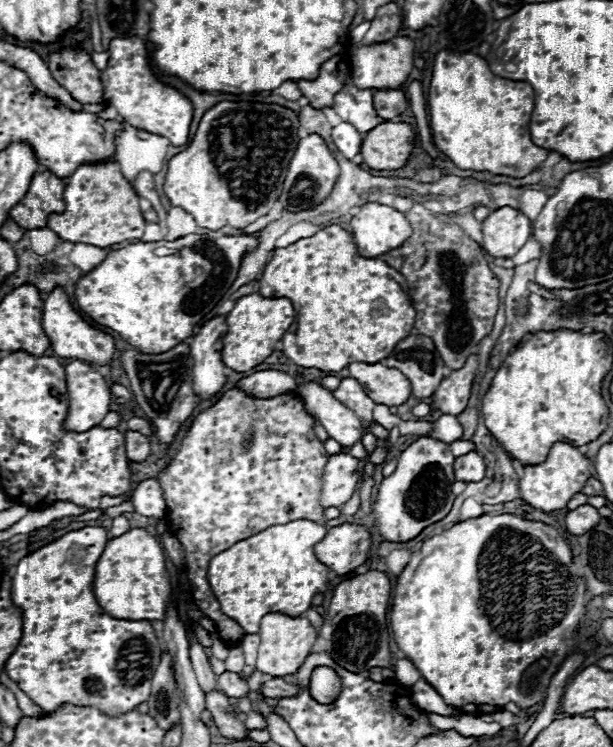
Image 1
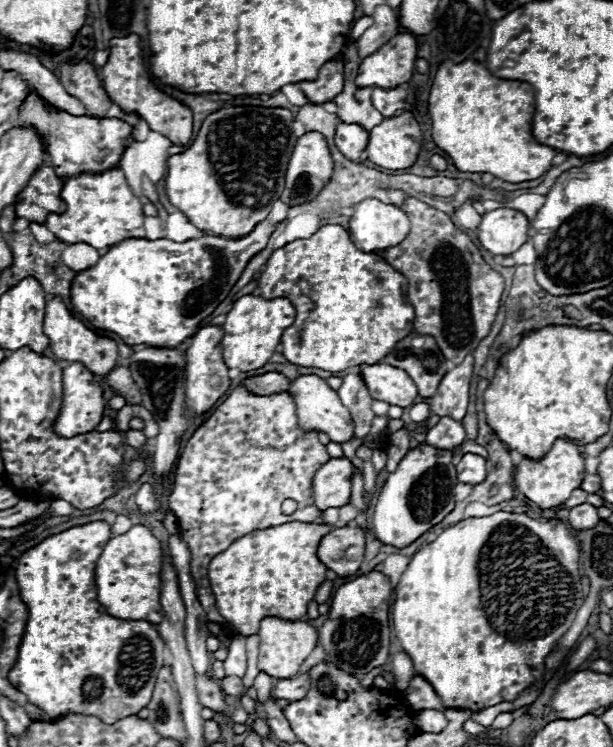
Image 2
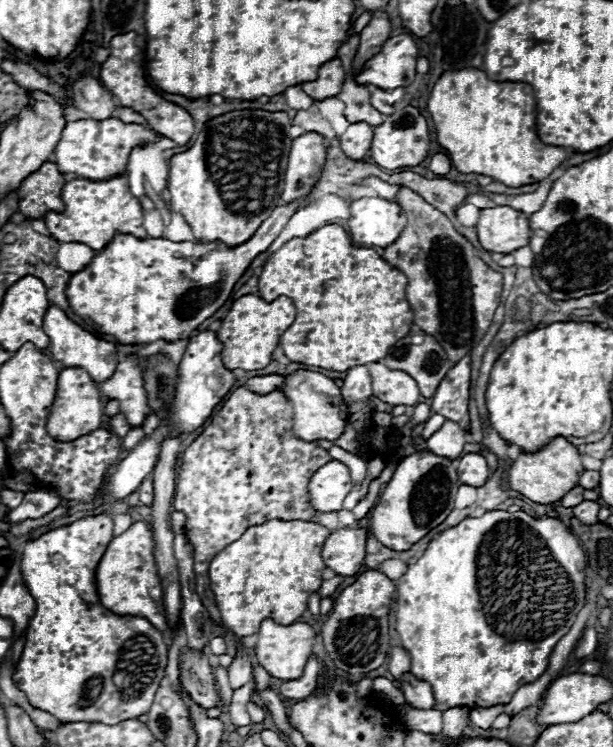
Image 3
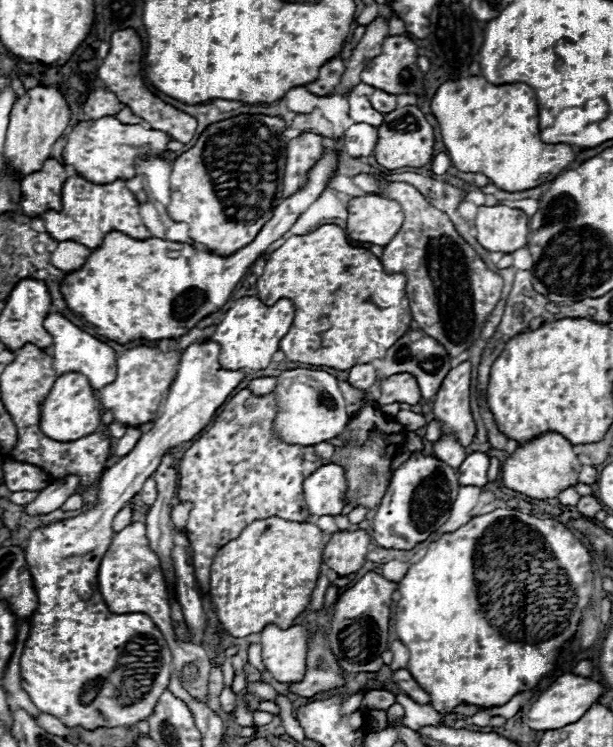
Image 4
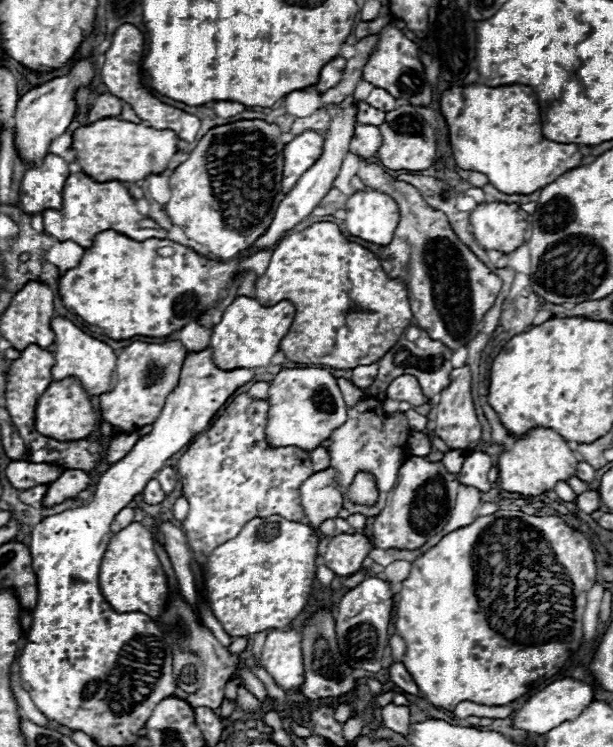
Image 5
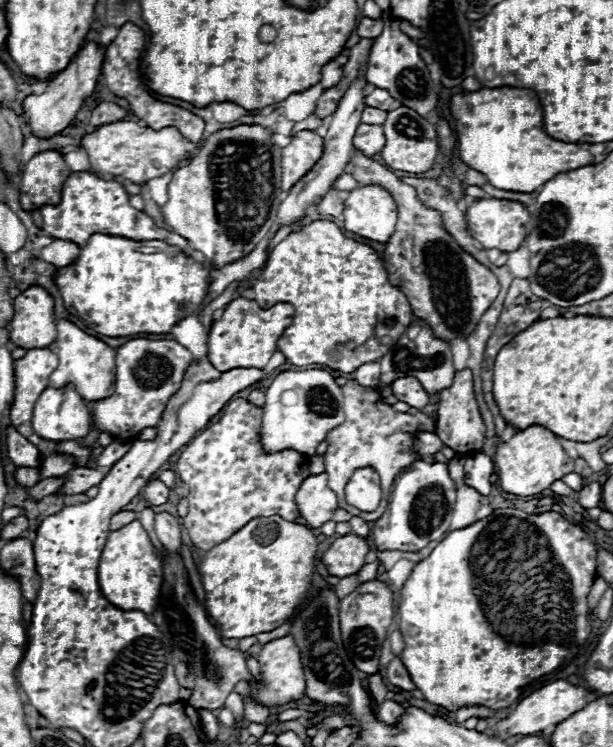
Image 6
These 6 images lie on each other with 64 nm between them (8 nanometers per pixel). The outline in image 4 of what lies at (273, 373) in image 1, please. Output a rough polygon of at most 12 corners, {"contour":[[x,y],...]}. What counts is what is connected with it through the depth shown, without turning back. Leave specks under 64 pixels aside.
{"contour":[[256,378],[250,382],[254,396],[270,394],[276,378]]}

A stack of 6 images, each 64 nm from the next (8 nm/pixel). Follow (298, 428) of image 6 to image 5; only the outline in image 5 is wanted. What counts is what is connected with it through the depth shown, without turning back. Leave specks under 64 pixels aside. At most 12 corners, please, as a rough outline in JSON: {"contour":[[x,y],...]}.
{"contour":[[282,370],[266,442],[316,450],[346,422],[336,378]]}

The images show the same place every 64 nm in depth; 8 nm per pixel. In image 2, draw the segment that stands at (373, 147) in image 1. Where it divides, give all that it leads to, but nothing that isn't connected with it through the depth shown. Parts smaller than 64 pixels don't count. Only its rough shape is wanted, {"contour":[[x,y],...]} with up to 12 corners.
{"contour":[[412,112],[386,118],[368,140],[368,160],[408,168],[422,148]]}

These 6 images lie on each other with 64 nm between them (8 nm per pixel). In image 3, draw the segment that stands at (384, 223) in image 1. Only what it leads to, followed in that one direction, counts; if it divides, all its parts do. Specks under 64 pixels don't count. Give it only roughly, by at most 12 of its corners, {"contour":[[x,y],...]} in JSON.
{"contour":[[350,202],[348,234],[386,248],[406,226],[396,202]]}

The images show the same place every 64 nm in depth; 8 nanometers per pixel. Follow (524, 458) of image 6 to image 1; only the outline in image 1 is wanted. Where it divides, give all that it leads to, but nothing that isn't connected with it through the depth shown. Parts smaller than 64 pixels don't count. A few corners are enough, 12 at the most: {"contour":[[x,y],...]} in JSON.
{"contour":[[556,442],[524,466],[520,496],[534,510],[566,508],[592,476],[590,460]]}

